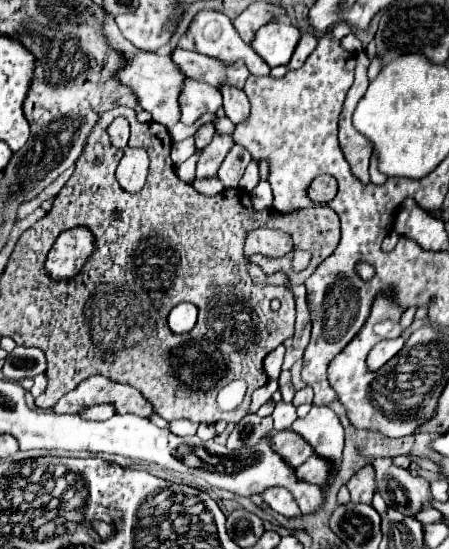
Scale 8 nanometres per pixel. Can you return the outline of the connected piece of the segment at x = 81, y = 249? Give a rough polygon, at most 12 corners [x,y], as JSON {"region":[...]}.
{"region":[[86,227],[64,231],[48,253],[46,271],[72,279],[92,251]]}

